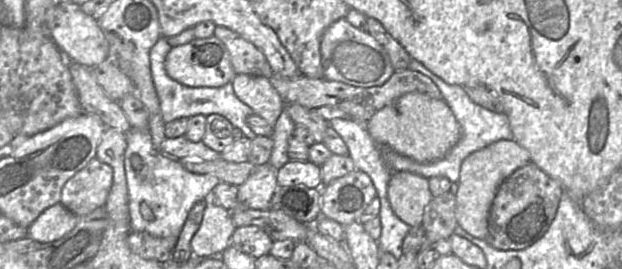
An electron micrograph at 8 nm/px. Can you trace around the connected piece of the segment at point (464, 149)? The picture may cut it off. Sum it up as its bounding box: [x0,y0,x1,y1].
[379,58,513,184]

